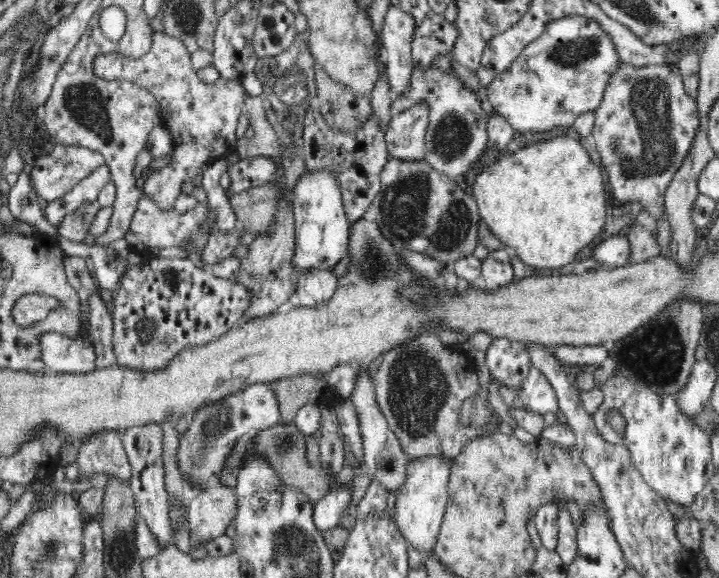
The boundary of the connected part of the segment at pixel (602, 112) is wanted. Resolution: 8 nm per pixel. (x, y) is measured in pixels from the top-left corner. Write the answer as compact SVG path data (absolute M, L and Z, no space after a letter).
M622 63L606 85L603 99L595 110L594 128L591 132L602 166L608 172L612 198L625 208L632 202L639 202L655 220L660 219L664 213L666 214L666 187L688 154L698 128L698 107L695 105L695 98L686 94L683 76L677 65L634 67Z

